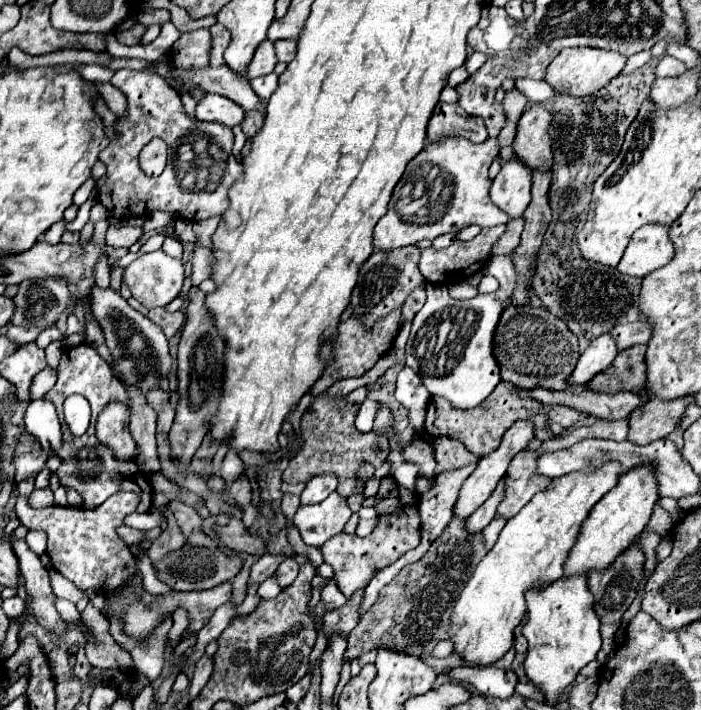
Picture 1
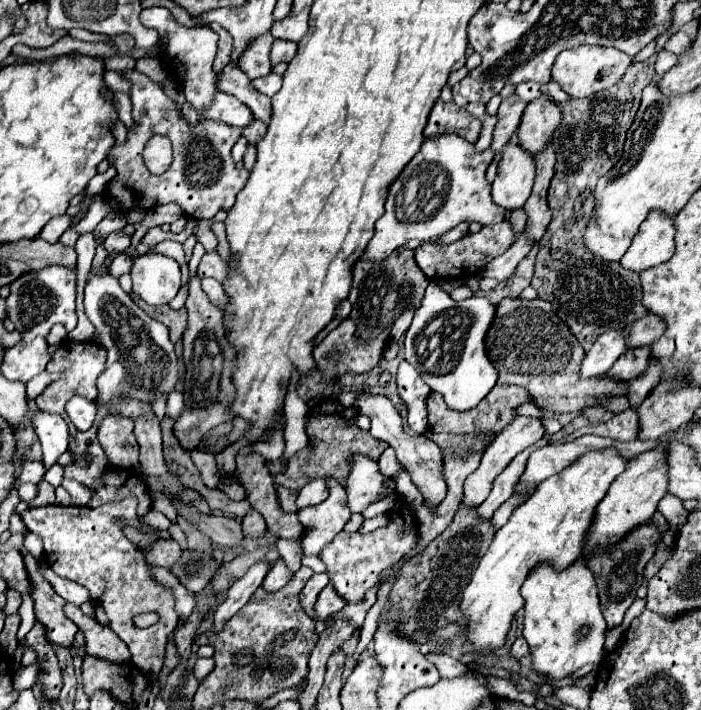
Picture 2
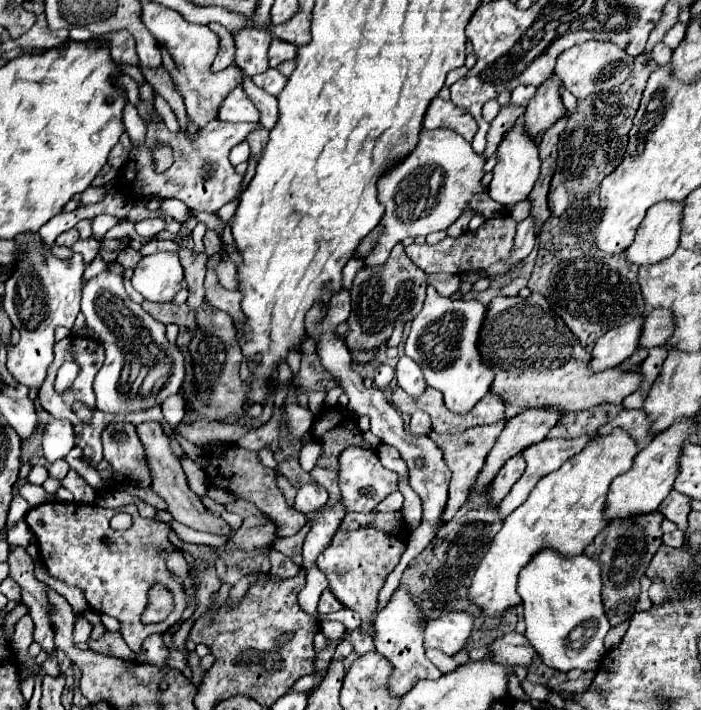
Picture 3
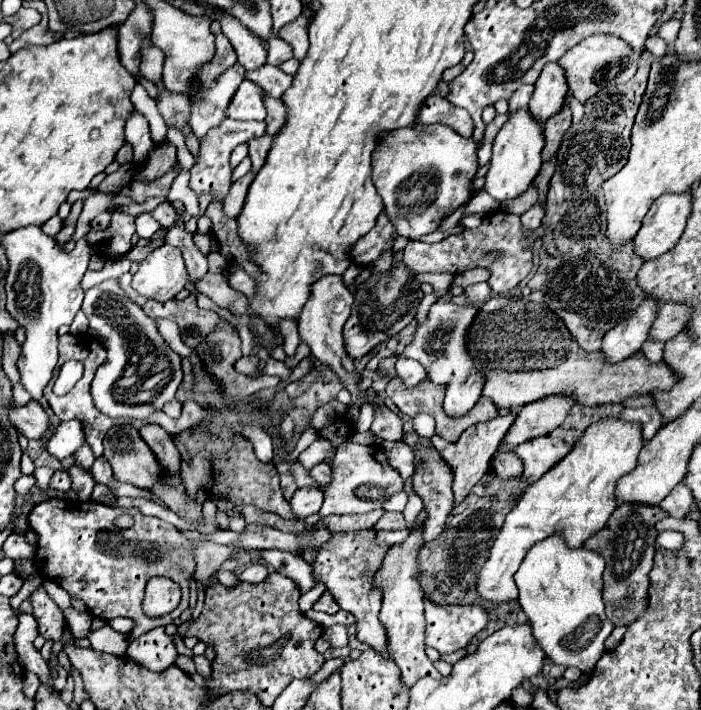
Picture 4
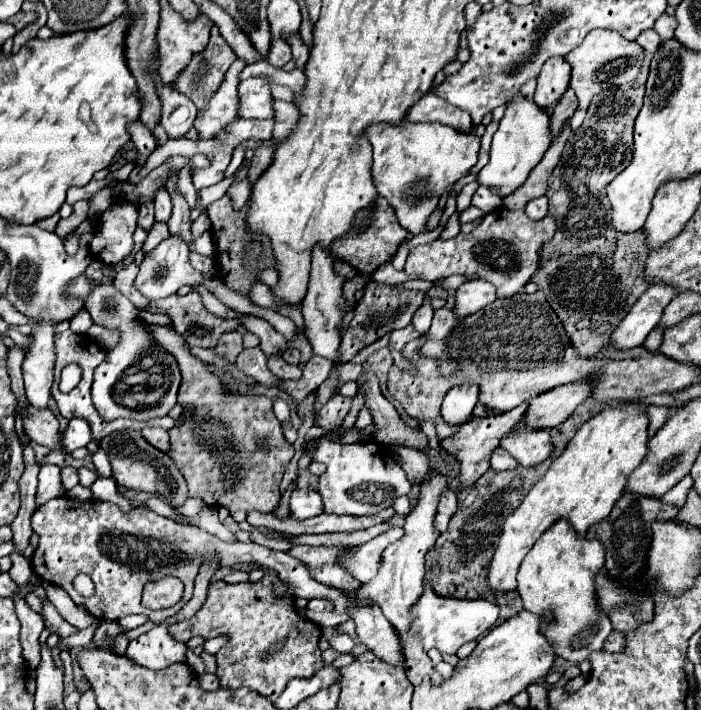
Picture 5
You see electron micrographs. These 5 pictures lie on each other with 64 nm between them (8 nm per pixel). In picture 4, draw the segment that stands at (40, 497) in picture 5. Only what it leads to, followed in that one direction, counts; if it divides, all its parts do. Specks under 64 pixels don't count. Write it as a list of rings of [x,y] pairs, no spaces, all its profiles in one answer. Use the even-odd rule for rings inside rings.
[[[42,466],[42,468],[34,470],[34,476],[36,476],[36,486],[48,492],[50,490],[50,480],[54,476],[54,470],[48,468],[48,466]]]

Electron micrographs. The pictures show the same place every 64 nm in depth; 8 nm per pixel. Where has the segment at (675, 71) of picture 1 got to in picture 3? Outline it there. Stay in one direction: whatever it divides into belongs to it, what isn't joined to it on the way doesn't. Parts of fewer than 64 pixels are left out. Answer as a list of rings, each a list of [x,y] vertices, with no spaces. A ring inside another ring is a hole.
[[[658,42],[654,48],[652,48],[652,58],[656,60],[656,64],[668,64],[670,58],[672,58],[672,50],[664,44],[664,42]]]

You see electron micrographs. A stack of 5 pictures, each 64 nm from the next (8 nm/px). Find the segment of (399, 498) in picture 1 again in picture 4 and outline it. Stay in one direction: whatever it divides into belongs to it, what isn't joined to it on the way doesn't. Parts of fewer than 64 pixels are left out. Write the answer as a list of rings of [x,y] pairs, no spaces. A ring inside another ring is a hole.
[[[360,532],[360,534],[334,534],[328,542],[324,542],[312,562],[314,576],[328,588],[328,592],[334,596],[334,600],[340,604],[342,610],[350,612],[356,618],[356,636],[360,642],[370,644],[376,652],[388,656],[386,642],[388,634],[384,632],[384,624],[380,624],[380,592],[372,590],[372,576],[378,572],[382,558],[386,554],[388,546],[374,544],[374,534]]]

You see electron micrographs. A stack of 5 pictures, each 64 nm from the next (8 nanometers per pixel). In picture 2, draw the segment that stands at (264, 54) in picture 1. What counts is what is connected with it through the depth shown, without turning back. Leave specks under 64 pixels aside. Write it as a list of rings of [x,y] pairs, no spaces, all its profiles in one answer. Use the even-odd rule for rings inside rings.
[[[266,32],[264,36],[258,36],[256,40],[252,40],[252,44],[248,44],[248,50],[244,48],[244,56],[240,56],[238,66],[240,70],[244,70],[252,80],[266,76],[272,66],[270,66],[270,46],[272,46],[274,38],[270,32]]]

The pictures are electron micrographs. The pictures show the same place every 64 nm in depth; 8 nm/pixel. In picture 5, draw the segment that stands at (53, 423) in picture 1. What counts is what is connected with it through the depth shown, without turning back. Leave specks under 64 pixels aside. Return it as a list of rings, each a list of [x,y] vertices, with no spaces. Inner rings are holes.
[[[72,418],[70,424],[68,424],[68,428],[64,430],[64,436],[62,436],[62,444],[64,444],[66,452],[70,454],[76,448],[86,446],[90,440],[92,440],[92,430],[90,430],[88,420],[84,420],[84,418]]]

